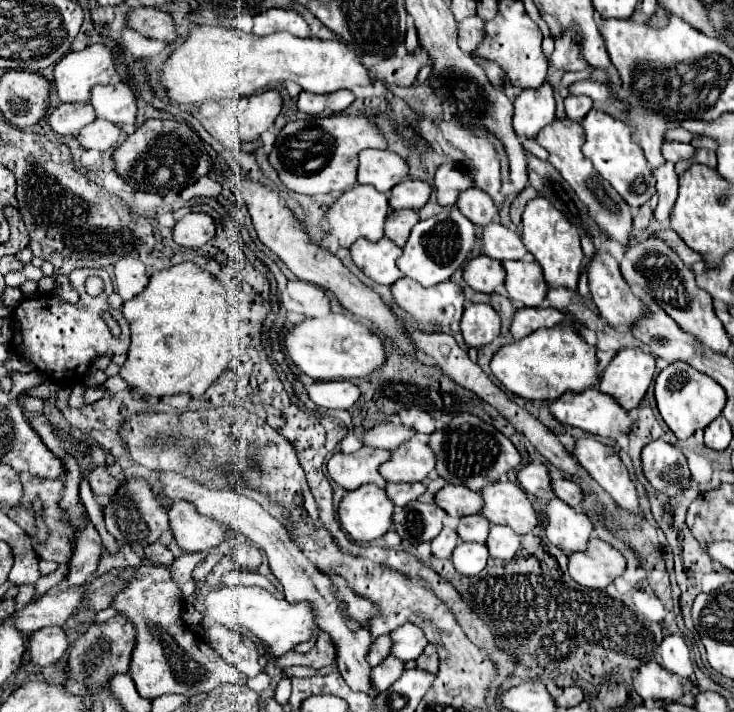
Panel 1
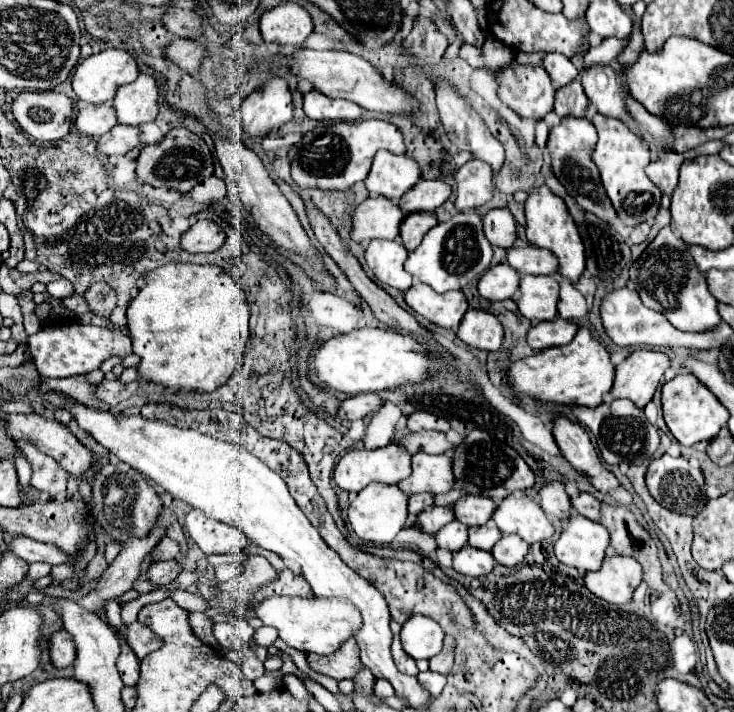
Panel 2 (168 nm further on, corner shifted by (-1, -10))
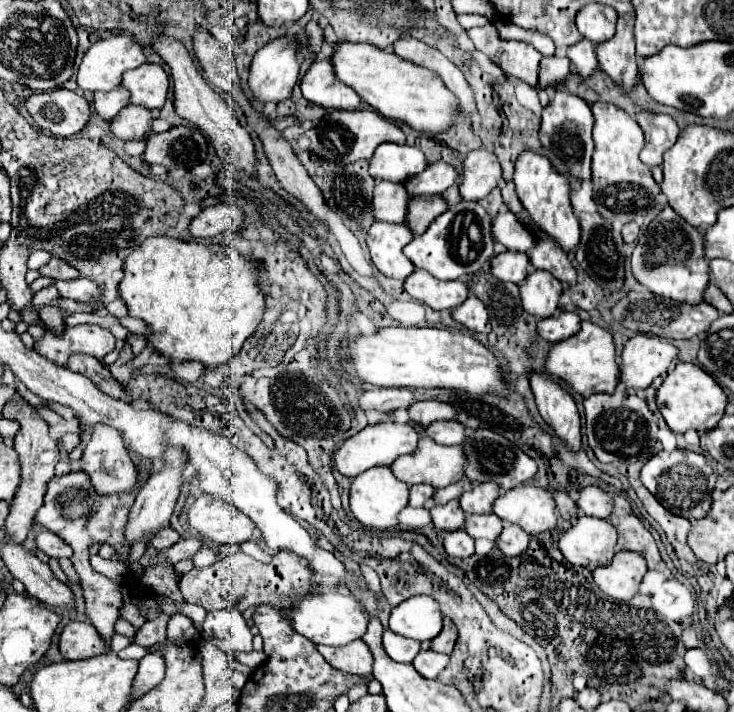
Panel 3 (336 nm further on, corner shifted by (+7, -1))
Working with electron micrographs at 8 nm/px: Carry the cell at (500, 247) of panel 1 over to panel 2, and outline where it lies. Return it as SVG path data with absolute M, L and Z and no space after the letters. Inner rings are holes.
M535 245L507 249L507 263L519 273L531 273L531 275L557 275L559 273L557 257L551 251L539 249Z

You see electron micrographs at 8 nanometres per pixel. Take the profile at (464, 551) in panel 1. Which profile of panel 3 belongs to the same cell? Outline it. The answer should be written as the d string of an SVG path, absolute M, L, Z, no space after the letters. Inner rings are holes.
M463 528L455 530L455 532L447 532L443 546L445 546L445 552L453 558L469 558L475 554L473 540L469 538L469 534Z

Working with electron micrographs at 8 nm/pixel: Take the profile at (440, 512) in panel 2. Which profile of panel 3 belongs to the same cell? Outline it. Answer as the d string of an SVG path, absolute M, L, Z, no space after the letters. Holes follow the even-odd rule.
M463 478L463 480L459 480L455 486L451 484L451 486L447 486L447 488L439 488L439 490L435 490L435 494L433 494L433 498L435 498L435 504L447 504L447 502L451 502L451 500L455 500L455 498L459 498L465 490L469 490L473 486L473 482L469 482L467 478Z

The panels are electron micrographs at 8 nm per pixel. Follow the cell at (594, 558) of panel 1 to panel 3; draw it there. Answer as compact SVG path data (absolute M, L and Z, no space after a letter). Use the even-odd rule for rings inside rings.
M621 550L613 556L611 564L593 570L593 580L607 596L627 602L635 596L637 586L645 572L647 566L641 554Z

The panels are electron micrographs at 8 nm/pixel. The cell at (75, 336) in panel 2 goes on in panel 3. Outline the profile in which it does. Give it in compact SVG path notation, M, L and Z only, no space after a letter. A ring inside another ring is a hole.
M77 324L65 328L61 334L45 330L45 334L35 340L37 354L43 354L43 358L55 362L57 366L65 366L71 354L89 354L101 360L113 348L115 336L109 330L91 324Z

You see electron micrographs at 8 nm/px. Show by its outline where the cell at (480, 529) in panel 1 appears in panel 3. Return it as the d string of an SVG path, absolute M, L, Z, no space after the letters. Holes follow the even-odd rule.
M483 514L483 516L469 516L465 520L467 534L471 538L487 538L495 540L503 530L503 520L495 514Z

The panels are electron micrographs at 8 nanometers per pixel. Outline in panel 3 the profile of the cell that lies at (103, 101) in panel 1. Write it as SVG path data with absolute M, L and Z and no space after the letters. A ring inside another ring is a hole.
M145 62L139 68L127 70L123 74L121 86L125 90L129 90L129 94L131 94L129 104L145 106L145 108L153 110L153 108L163 108L165 98L167 98L169 80L161 66Z

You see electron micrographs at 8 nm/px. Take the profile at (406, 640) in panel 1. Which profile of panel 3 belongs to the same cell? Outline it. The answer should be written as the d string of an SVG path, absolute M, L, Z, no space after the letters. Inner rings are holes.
M413 596L393 608L389 628L405 638L425 642L433 640L443 626L439 604L429 596Z

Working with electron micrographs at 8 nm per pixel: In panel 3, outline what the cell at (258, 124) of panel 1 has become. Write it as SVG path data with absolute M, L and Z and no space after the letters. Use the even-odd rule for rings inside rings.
M293 38L271 40L253 56L253 62L249 68L249 92L261 104L269 104L269 102L279 104L287 100L297 82L299 66L301 66L301 54L297 54L297 42Z

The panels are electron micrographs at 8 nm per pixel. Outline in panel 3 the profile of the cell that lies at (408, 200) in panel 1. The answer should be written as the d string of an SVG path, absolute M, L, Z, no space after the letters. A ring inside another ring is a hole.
M435 162L429 164L427 170L423 170L423 174L415 174L415 178L409 178L405 186L411 198L433 196L433 194L443 194L455 180L457 180L457 172L453 166L445 162Z

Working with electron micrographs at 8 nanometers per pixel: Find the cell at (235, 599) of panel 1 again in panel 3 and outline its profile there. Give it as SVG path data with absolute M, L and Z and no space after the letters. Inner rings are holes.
M315 592L305 596L295 596L287 606L275 608L287 618L295 632L301 636L313 640L313 644L327 644L327 646L343 646L347 642L353 642L361 638L367 630L367 614L361 606L361 602L351 594L339 594L339 592Z

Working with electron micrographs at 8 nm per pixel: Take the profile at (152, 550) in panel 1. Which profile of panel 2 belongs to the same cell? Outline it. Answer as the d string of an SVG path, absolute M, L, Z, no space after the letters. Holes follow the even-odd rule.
M163 537L159 545L151 551L153 561L169 561L169 559L175 559L177 555L179 555L179 543L169 537Z

